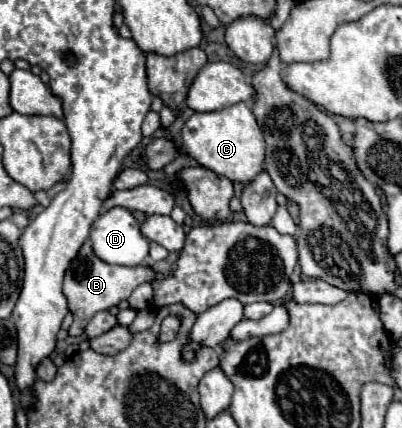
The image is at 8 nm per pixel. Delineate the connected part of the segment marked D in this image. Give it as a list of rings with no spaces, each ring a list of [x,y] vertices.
[[[127,208],[103,212],[91,228],[93,252],[107,264],[139,266],[149,256],[149,240],[139,232],[139,222]]]

